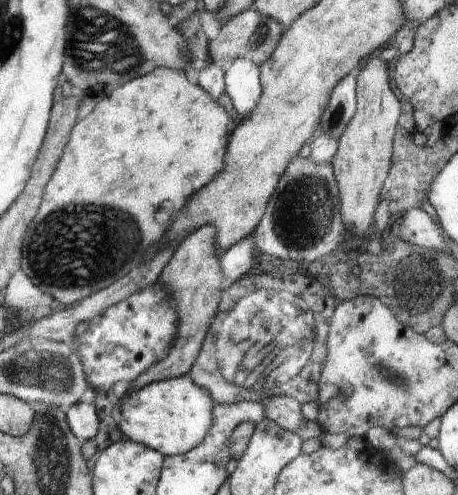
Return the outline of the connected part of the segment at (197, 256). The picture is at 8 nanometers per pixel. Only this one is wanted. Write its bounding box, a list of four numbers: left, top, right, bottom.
[129,225,225,392]

